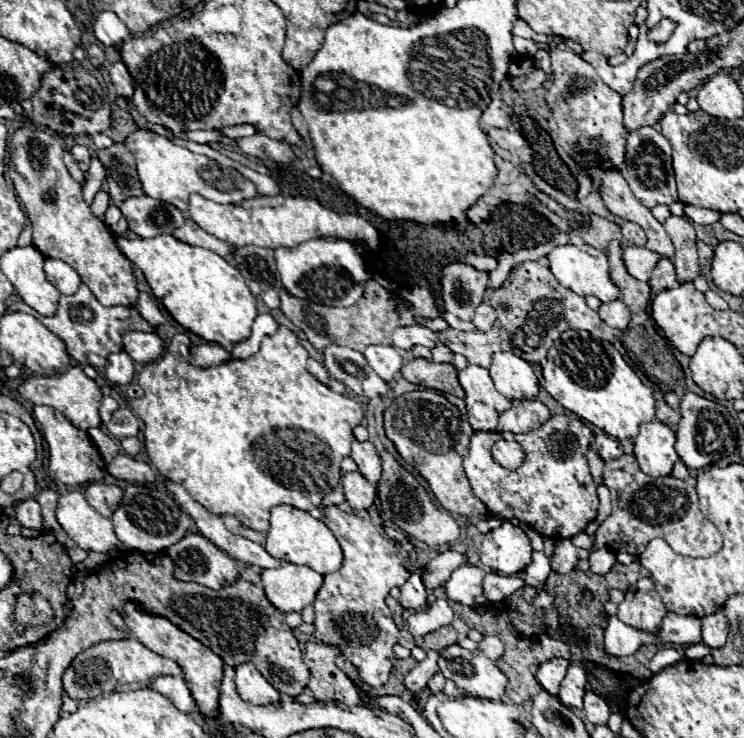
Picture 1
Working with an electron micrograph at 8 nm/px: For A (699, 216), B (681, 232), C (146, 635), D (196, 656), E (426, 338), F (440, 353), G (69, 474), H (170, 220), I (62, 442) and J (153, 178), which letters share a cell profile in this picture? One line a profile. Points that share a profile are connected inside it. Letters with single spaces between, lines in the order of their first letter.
A
B
C D
E
F
G I
H
J

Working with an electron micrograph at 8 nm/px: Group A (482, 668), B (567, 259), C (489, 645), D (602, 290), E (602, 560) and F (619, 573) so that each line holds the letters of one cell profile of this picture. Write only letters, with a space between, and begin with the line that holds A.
A
B D
C
E
F

